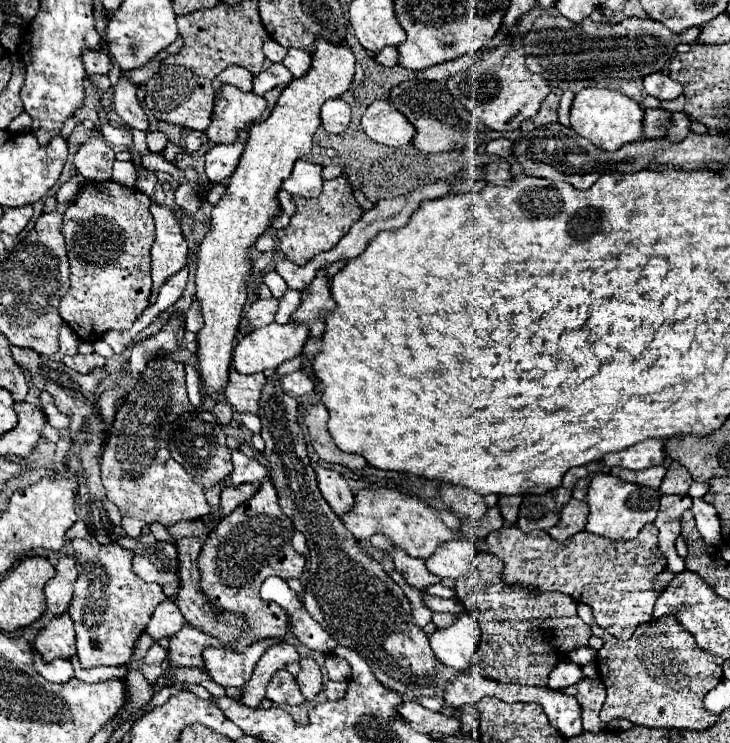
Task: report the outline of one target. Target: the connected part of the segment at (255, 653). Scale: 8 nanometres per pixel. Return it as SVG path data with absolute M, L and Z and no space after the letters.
M262 638L246 652L228 652L222 648L206 648L204 650L204 662L206 670L214 678L214 682L222 686L244 686L248 678L252 676L260 656L270 648L272 644L280 644L284 638Z

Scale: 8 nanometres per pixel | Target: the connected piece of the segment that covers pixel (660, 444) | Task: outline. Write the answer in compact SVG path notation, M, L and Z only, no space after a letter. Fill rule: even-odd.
M644 440L620 452L610 452L600 458L602 466L628 468L628 470L644 470L650 466L664 464L664 440Z

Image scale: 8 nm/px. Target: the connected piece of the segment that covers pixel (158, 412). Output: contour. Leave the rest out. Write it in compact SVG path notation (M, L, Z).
M160 356L148 362L140 384L122 400L116 412L110 440L102 452L100 476L106 498L120 508L124 530L132 538L140 536L142 528L152 522L172 526L180 520L196 520L210 513L204 486L168 452L168 424L192 408L186 394L184 364L174 362L170 356Z

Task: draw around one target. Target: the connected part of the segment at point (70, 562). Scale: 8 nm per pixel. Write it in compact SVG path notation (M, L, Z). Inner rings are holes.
M72 556L60 558L60 562L56 566L56 576L50 578L44 586L46 606L54 616L60 616L68 610L76 576L78 576L78 572L76 572L76 566L74 566L74 558Z

